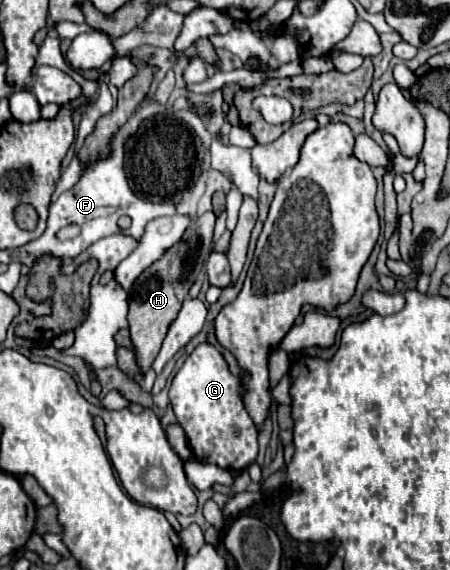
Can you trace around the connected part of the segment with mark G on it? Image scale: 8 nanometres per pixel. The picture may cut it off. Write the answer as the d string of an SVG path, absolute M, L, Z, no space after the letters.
M199 344L185 360L181 370L175 374L171 388L169 388L169 400L173 406L173 412L177 416L177 422L185 430L187 442L195 454L195 460L201 464L215 464L225 470L247 470L257 460L257 426L253 424L251 416L245 410L243 404L245 388L241 384L241 376L235 376L229 372L229 364L225 362L223 354L211 346L211 344Z

